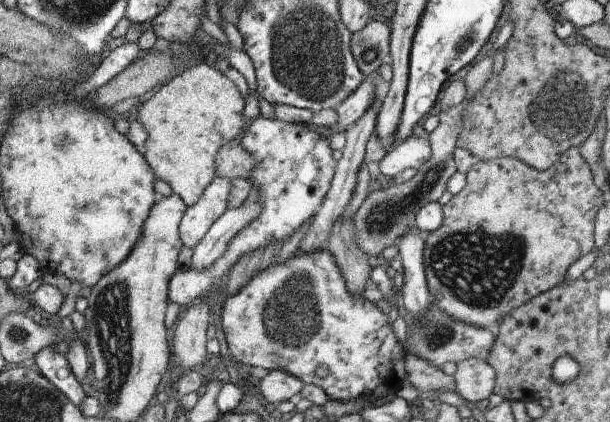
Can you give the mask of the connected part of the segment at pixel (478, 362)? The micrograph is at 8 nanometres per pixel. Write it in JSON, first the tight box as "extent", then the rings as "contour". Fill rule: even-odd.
{"extent":[455,358,496,405],"contour":[[[467,358],[457,365],[455,378],[456,393],[463,399],[474,405],[489,400],[494,393],[496,375],[495,370],[481,358]]]}

